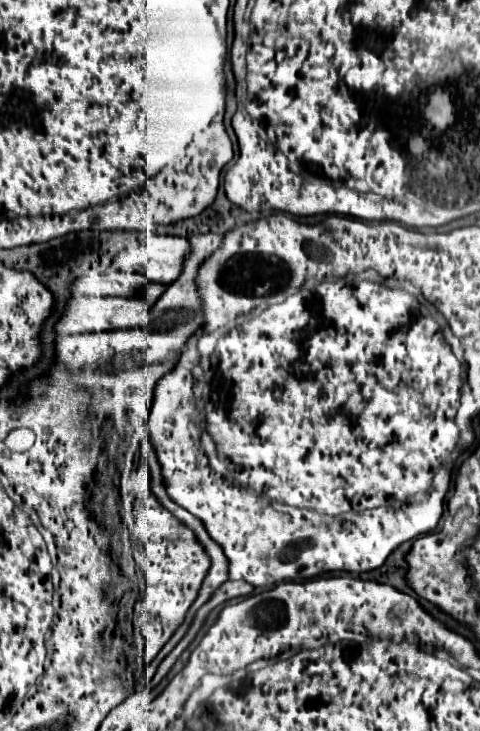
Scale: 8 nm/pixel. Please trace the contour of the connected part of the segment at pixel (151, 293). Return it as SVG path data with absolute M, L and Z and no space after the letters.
M148 283L148 285L144 287L144 299L146 299L150 305L154 305L156 299L162 295L164 289L166 289L166 285L160 285L160 283Z

